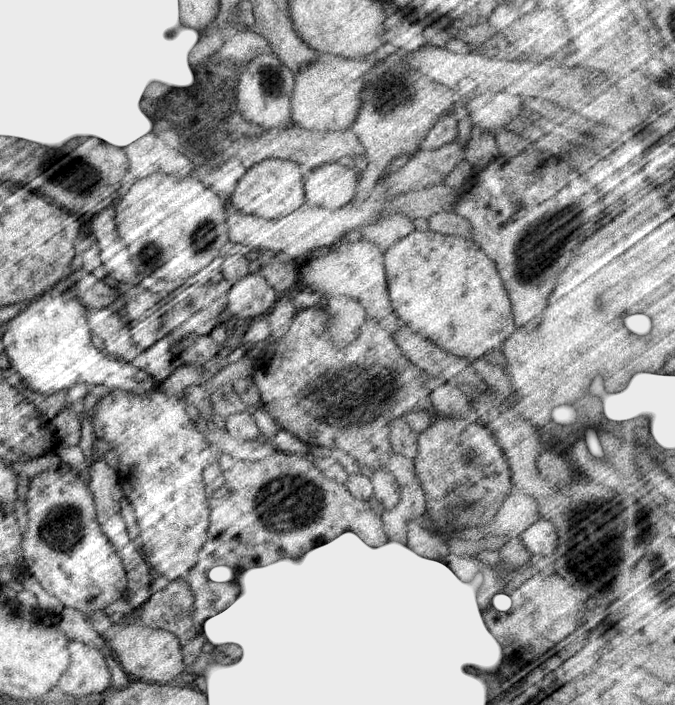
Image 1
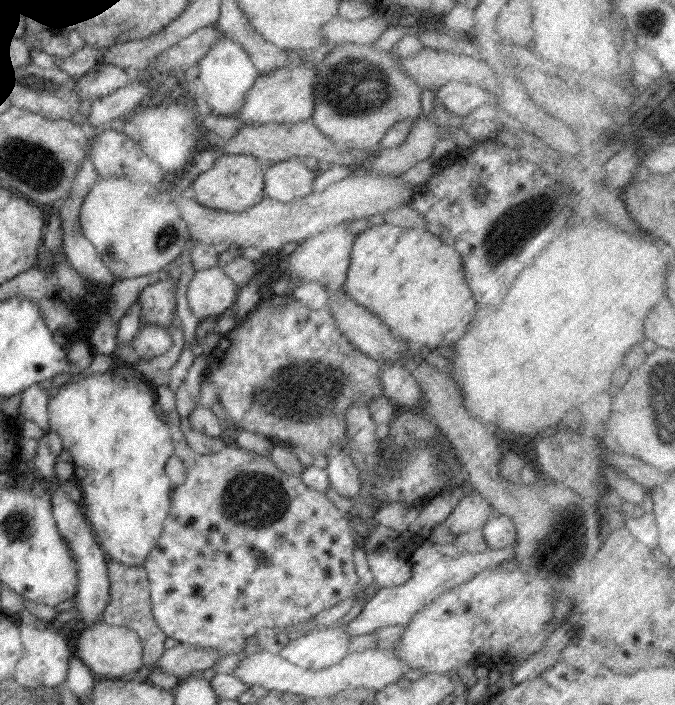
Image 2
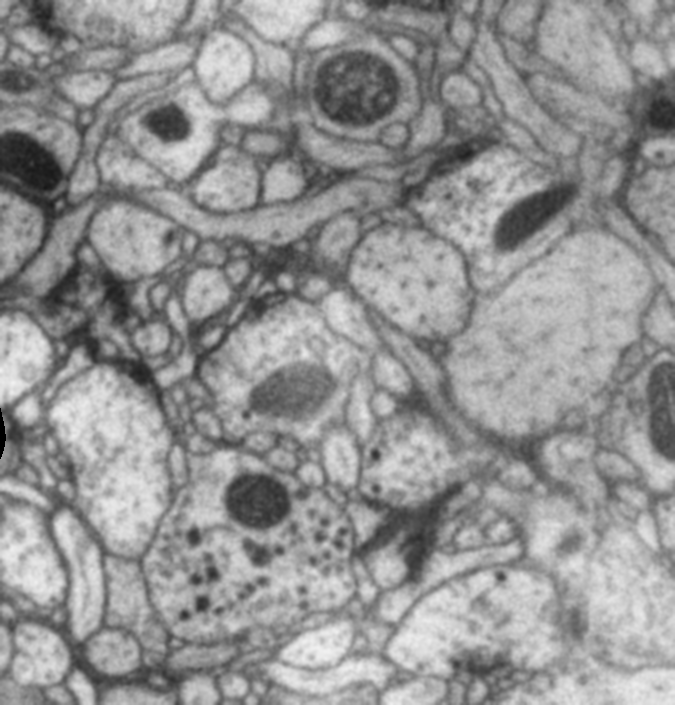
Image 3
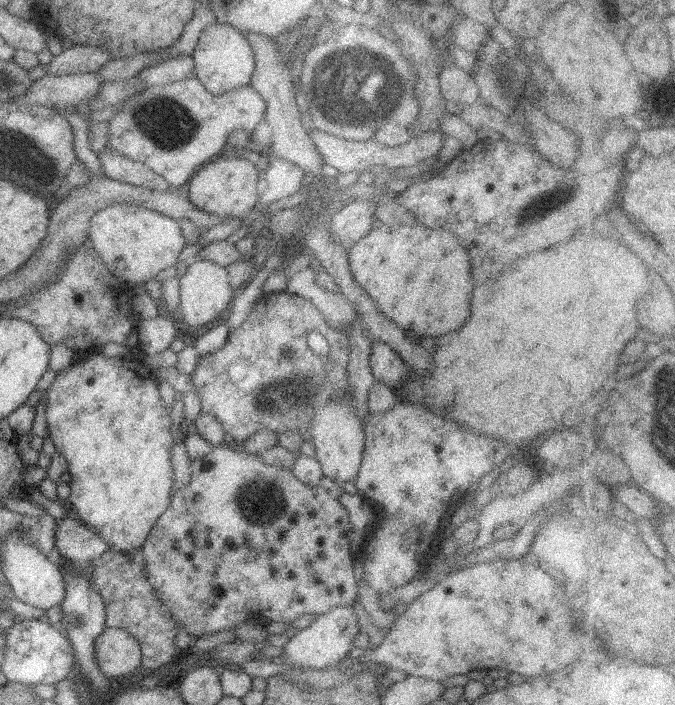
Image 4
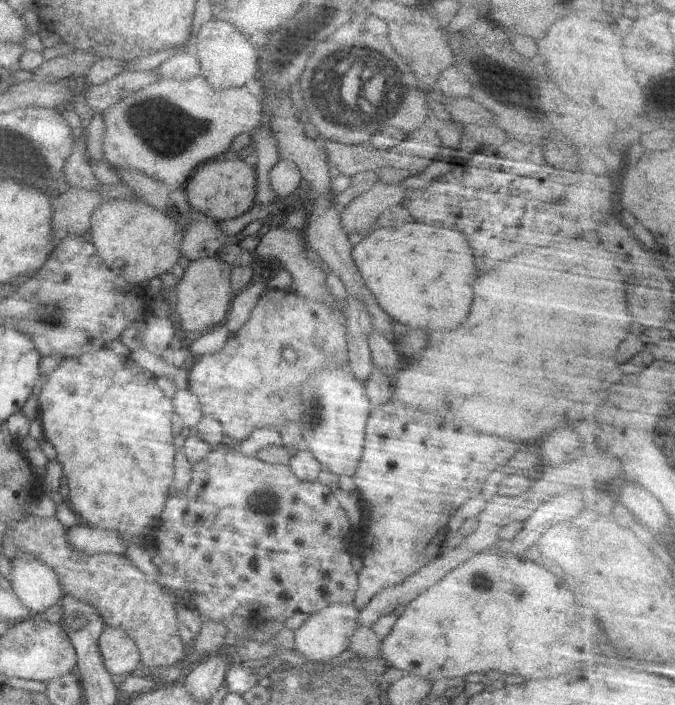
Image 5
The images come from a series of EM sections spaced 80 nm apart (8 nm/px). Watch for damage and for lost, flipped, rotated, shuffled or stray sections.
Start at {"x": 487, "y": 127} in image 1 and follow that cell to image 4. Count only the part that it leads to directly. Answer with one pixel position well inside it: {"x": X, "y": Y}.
{"x": 455, "y": 85}

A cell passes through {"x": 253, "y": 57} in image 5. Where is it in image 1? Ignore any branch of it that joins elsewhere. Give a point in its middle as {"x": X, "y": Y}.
{"x": 264, "y": 85}

